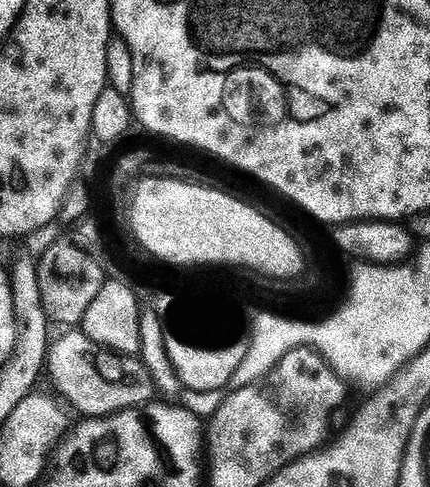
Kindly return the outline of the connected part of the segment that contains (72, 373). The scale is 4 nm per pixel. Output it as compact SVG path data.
M72 329L65 333L68 334L51 346L46 369L61 393L82 413L81 416L106 417L120 410L149 404L155 398L156 390L149 382L144 381L142 385L126 385L106 379L92 361L94 341L80 329Z

